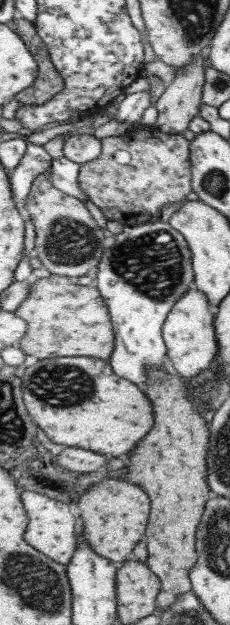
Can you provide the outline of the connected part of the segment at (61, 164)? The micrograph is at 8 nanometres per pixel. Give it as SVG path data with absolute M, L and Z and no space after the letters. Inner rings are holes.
M63 156L53 161L50 179L56 186L56 189L60 189L60 191L64 191L64 193L68 193L68 195L86 202L88 201L88 195L84 192L79 181L80 172L81 165Z

